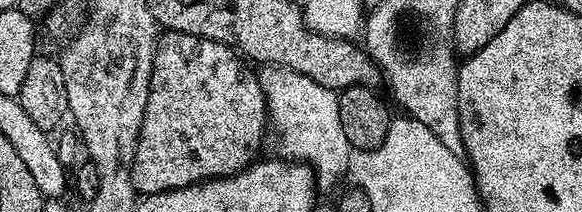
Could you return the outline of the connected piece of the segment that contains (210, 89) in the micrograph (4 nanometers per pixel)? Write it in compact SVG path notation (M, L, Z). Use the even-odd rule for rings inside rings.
M177 30L159 35L146 112L132 161L132 183L137 195L161 194L164 190L195 186L210 178L231 178L257 161L264 126L266 130L269 125L268 109L259 77L253 71L251 74L243 64L241 55L225 42Z

